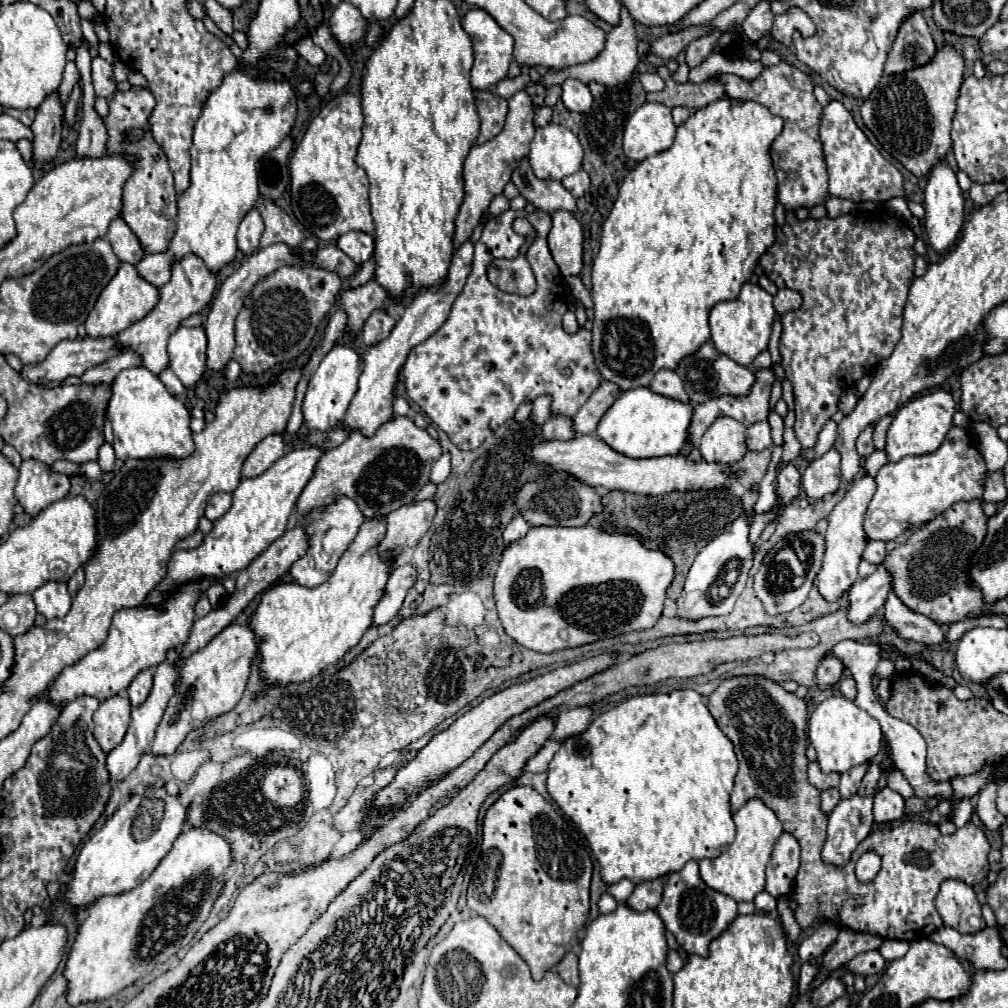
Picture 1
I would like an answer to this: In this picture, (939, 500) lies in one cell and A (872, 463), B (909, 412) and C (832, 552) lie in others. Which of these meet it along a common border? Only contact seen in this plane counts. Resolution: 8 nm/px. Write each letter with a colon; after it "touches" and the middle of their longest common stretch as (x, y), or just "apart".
A: touches (879, 469)
B: touches (922, 454)
C: touches (867, 509)

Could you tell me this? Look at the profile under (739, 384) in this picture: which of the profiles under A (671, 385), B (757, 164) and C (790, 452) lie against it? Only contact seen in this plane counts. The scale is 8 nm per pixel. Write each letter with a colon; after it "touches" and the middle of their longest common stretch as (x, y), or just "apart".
A: touches (682, 385)
B: touches (691, 353)
C: apart

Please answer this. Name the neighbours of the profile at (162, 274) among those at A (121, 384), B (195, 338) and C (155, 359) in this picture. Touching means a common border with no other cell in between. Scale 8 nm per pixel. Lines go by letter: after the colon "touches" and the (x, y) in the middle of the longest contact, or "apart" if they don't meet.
A: apart
B: apart
C: touches (171, 274)

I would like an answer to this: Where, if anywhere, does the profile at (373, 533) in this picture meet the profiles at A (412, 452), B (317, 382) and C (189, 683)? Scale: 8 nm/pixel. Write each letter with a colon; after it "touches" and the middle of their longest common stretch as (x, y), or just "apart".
A: touches (374, 516)
B: apart
C: touches (257, 636)

